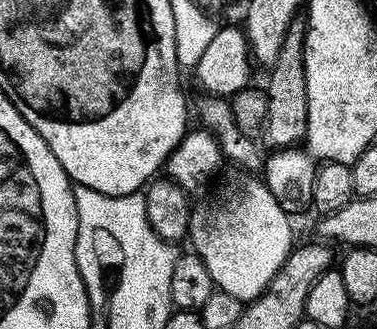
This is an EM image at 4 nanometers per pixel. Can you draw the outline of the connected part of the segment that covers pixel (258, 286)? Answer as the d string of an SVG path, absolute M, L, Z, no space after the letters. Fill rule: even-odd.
M238 176L231 178L211 201L194 208L188 238L194 254L207 265L214 286L246 303L265 291L290 255L295 240L292 218L275 201L269 187L260 178Z

